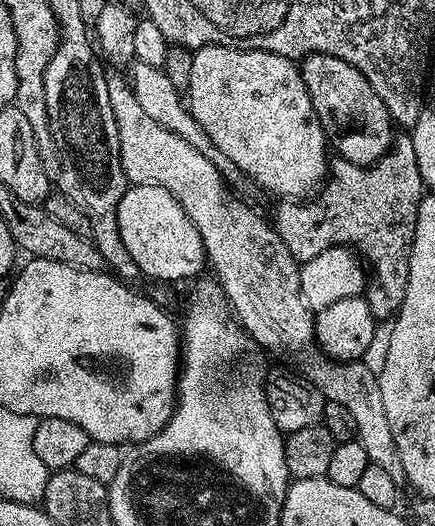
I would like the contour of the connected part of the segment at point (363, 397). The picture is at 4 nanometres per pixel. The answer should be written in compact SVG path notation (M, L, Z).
M117 72L106 73L107 92L111 100L111 112L115 116L115 124L119 130L119 148L121 149L121 168L125 173L126 183L135 186L162 186L179 200L183 212L191 216L199 236L203 240L205 257L208 265L213 266L215 281L225 294L225 300L229 303L236 319L241 323L246 334L261 347L262 351L270 355L278 354L286 358L288 365L294 371L306 378L312 386L319 388L319 392L326 400L335 404L343 404L347 412L355 419L357 429L356 441L363 444L363 452L367 452L372 465L383 468L391 480L400 483L404 479L403 466L399 464L399 452L395 448L395 440L391 436L391 424L387 420L387 412L383 409L383 392L378 375L367 368L364 361L335 362L332 358L326 358L321 353L313 336L314 311L310 310L307 303L301 298L301 272L299 263L293 258L289 249L283 244L277 231L268 221L265 222L256 214L254 207L248 202L242 202L234 196L222 182L219 172L215 172L214 166L207 161L206 156L197 152L195 148L187 144L181 136L173 131L163 128L143 112L138 103L130 83Z

